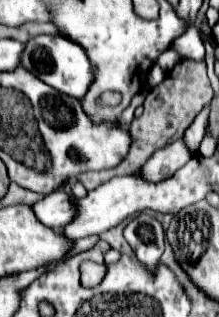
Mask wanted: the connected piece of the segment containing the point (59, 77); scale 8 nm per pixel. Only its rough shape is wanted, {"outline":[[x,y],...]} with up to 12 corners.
{"outline":[[62,36],[26,42],[22,66],[62,94],[84,98],[96,70]]}

